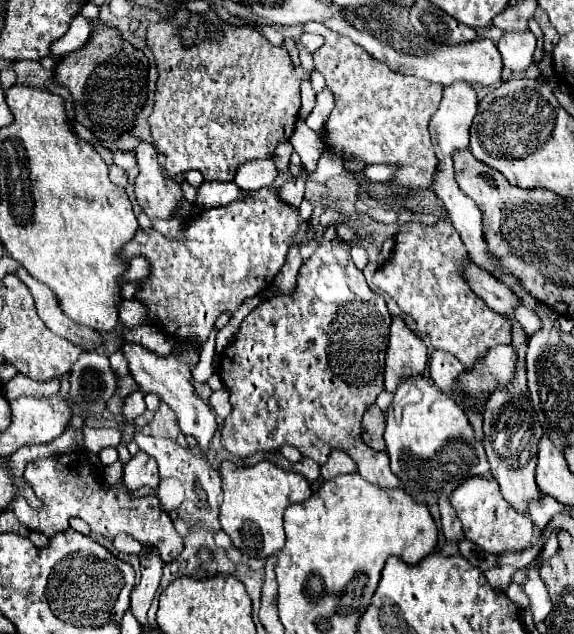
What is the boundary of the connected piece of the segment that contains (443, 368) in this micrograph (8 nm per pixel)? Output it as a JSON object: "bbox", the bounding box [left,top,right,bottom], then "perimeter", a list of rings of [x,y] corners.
{"bbox":[428,351,466,393],"perimeter":[[[444,351],[432,353],[428,363],[428,373],[436,383],[436,387],[444,389],[444,393],[452,393],[452,385],[462,371],[466,371],[466,367],[456,357],[450,357],[450,353],[444,353]]]}

